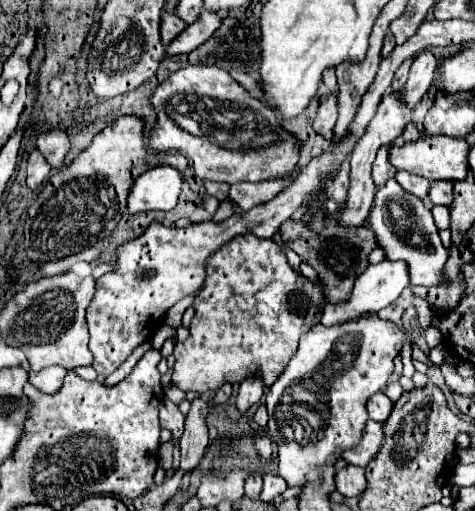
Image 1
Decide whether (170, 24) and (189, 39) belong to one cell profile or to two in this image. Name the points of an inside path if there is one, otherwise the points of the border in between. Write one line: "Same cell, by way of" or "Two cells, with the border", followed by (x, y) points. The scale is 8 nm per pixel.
Two cells, with the border (166, 48), (174, 40), (176, 40), (176, 38), (188, 27), (188, 25)

